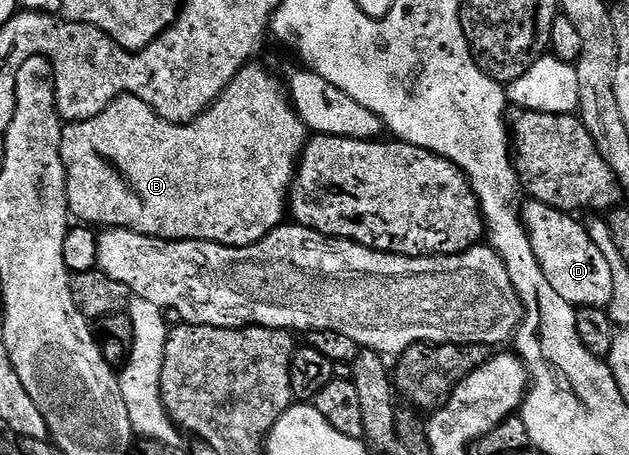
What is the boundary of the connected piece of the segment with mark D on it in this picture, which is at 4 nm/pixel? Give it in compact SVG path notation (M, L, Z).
M529 200L524 207L521 208L521 221L525 224L525 233L529 236L529 242L531 244L531 250L535 252L535 258L539 260L539 266L543 266L543 274L547 277L547 282L551 282L551 286L555 289L555 294L559 294L559 298L563 298L563 302L572 304L574 308L604 308L606 309L608 304L612 302L612 280L610 263L603 258L602 253L595 244L593 244L589 237L589 229L584 223L580 224L580 219L574 218L570 213L560 212L555 210L551 206L547 206L543 202L538 200Z

